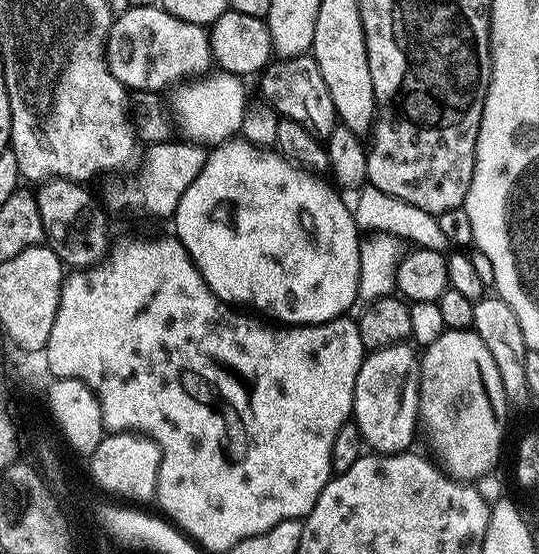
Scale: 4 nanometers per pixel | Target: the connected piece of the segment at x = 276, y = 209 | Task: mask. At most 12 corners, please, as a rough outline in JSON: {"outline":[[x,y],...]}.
{"outline":[[242,138],[173,223],[213,294],[283,326],[356,303],[349,204]]}

